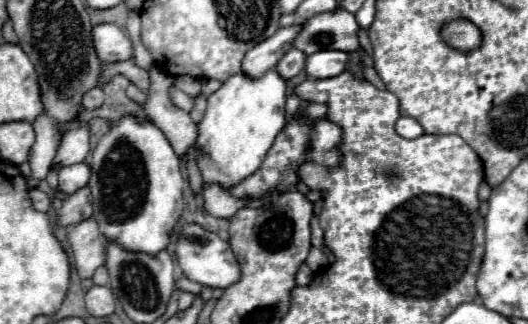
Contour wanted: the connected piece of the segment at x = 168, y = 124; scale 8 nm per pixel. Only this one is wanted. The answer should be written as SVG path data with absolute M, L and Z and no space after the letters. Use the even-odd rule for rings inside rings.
M157 67L151 69L151 89L147 101L143 105L147 117L163 129L165 137L171 141L175 153L183 159L189 147L197 141L197 125L191 121L189 113L175 107L169 99L169 87L173 85L173 77Z

